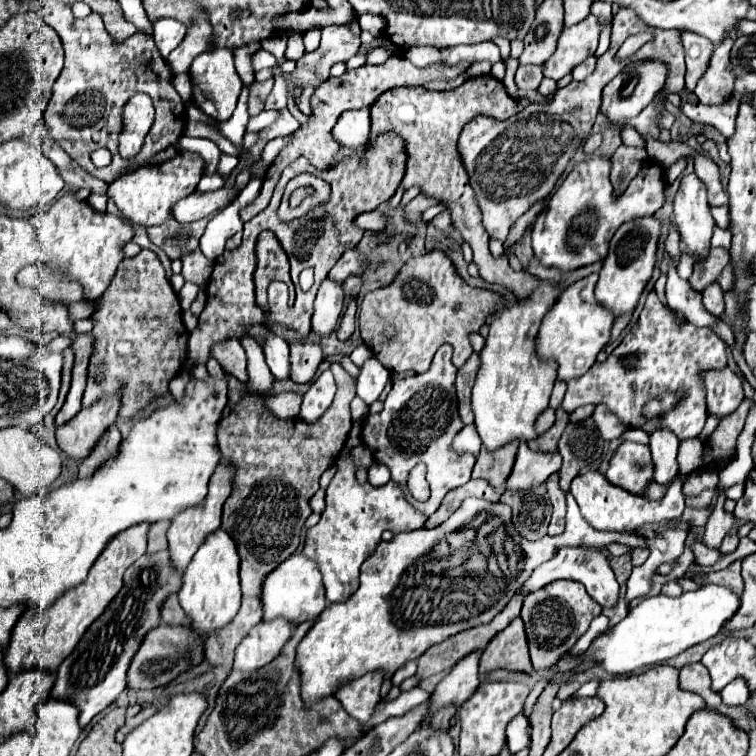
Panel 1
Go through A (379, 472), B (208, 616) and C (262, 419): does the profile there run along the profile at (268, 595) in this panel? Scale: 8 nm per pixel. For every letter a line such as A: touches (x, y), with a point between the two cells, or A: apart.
A: apart
B: apart
C: touches (262, 583)

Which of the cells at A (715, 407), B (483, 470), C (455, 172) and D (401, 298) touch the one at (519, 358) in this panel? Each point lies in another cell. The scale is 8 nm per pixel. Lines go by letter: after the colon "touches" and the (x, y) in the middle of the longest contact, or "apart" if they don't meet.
A: apart
B: touches (500, 447)
C: touches (534, 288)
D: touches (498, 309)

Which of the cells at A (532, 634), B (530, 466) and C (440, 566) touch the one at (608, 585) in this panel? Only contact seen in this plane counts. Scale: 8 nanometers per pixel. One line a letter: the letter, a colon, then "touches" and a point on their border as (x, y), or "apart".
A: touches (571, 580)
B: apart
C: touches (555, 553)

